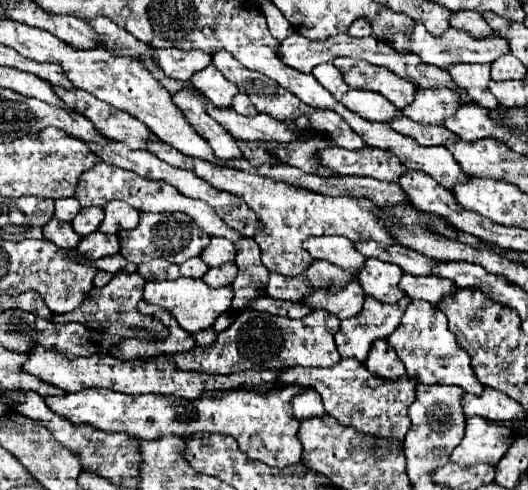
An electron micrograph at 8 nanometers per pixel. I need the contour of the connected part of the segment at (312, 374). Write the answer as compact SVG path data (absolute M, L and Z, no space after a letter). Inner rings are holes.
M343 358L339 364L331 368L287 368L281 370L279 382L283 384L301 384L317 390L323 398L325 410L339 420L343 426L353 426L355 430L367 432L371 436L383 436L387 440L403 440L409 430L407 408L415 400L415 386L419 384L415 378L403 374L399 380L383 380L371 374L365 362L355 358Z

